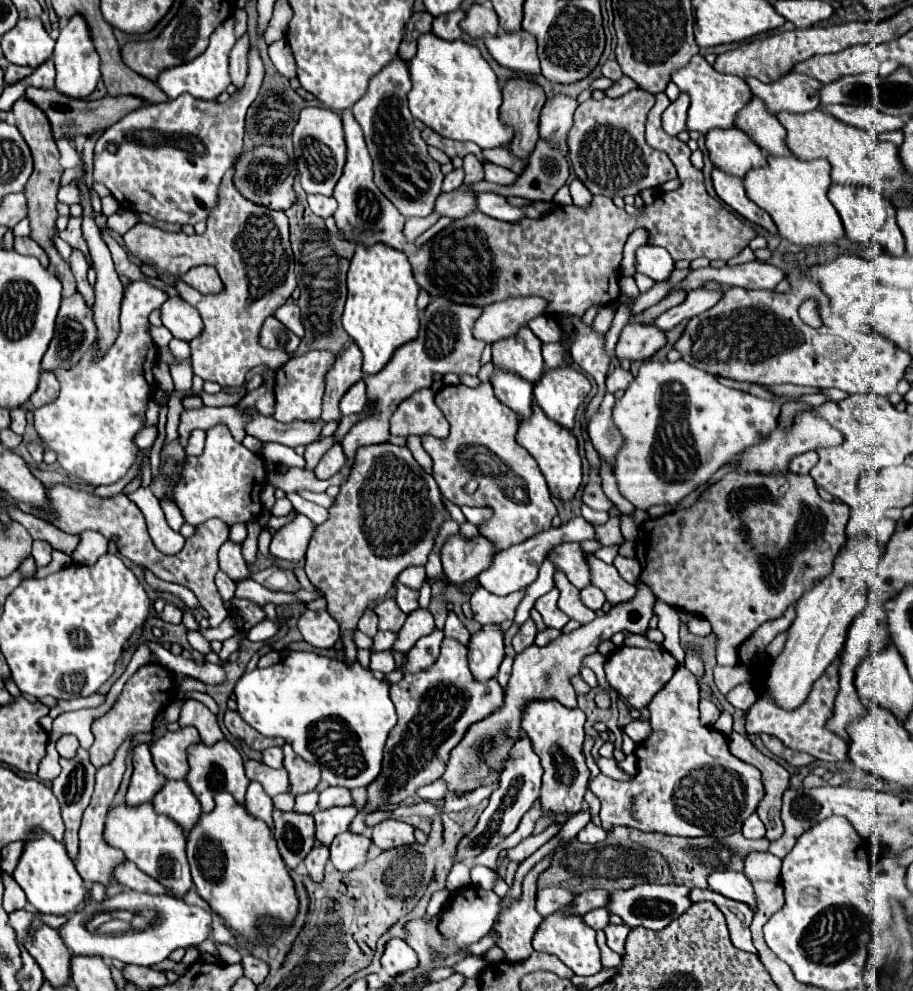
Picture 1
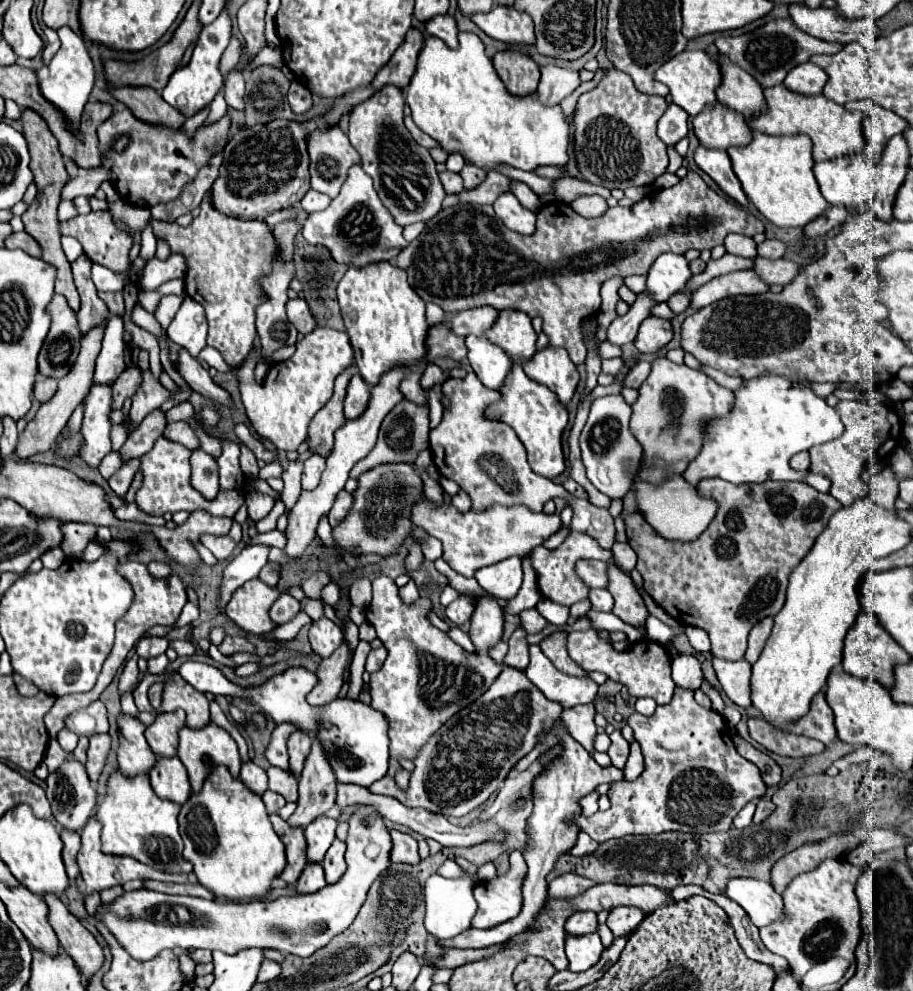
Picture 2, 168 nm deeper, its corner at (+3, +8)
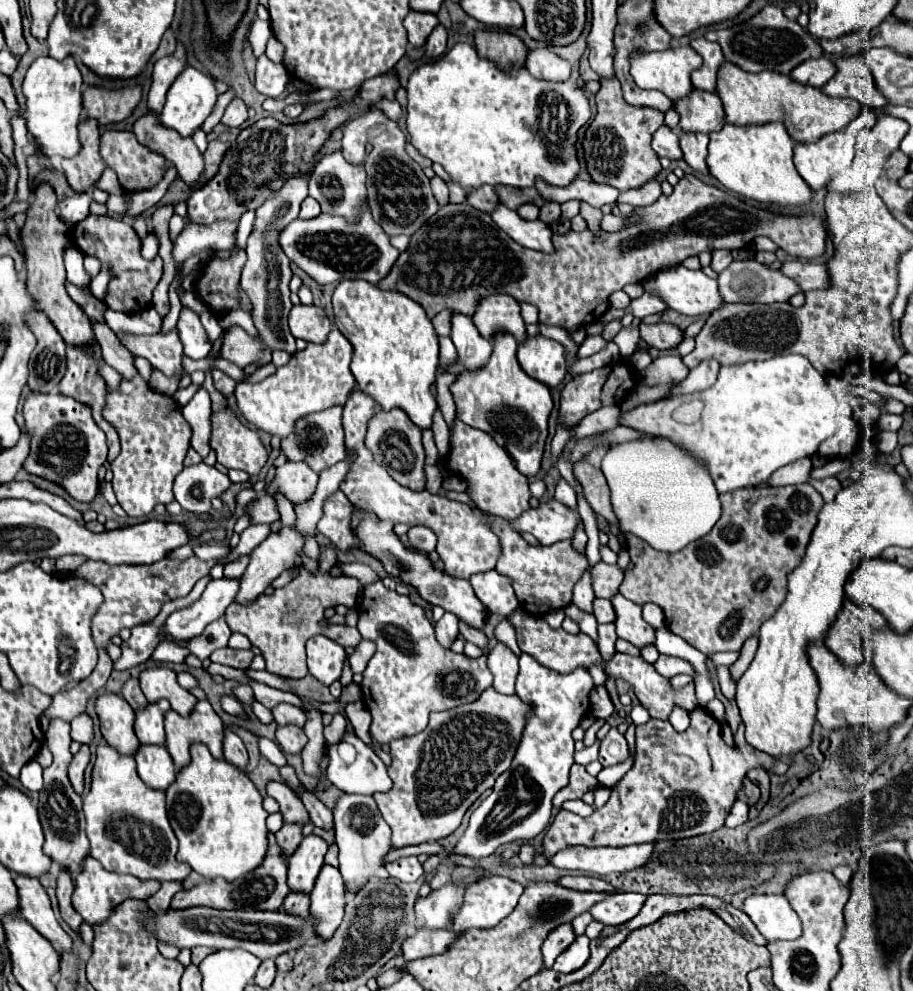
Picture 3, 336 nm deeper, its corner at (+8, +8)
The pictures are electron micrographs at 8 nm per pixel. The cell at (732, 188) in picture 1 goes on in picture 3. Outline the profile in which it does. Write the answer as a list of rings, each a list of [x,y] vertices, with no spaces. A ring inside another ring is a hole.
[[[683,132],[679,136],[681,140],[681,150],[685,162],[699,174],[709,176],[709,166],[707,166],[707,146],[709,146],[709,136],[707,134],[689,134]]]

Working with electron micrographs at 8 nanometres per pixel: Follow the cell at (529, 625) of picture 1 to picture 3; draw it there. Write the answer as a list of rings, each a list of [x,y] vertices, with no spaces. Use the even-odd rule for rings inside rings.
[[[497,642],[495,648],[487,654],[487,666],[493,672],[493,688],[501,694],[513,694],[515,692],[515,678],[519,672],[519,656],[513,654],[511,648]]]

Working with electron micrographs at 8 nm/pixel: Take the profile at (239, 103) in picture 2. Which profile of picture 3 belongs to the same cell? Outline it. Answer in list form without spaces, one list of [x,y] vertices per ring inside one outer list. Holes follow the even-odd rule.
[[[233,98],[233,100],[229,102],[229,106],[227,106],[221,122],[223,122],[225,126],[229,126],[229,128],[237,128],[237,126],[241,126],[245,120],[247,120],[247,106],[245,106],[245,102],[243,102],[241,98]]]

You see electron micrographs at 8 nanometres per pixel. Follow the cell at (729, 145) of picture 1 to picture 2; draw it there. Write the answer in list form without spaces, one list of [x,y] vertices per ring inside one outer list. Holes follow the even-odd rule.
[[[720,102],[706,106],[706,110],[692,120],[692,128],[700,144],[720,150],[730,146],[746,146],[752,136],[746,118],[736,110],[722,106]]]

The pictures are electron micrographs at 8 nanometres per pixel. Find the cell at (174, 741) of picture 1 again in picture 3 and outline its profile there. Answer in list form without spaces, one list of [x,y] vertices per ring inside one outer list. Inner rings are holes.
[[[161,700],[157,704],[149,704],[145,710],[137,710],[135,718],[135,734],[141,744],[165,744],[165,712],[169,712],[171,706],[167,700]]]

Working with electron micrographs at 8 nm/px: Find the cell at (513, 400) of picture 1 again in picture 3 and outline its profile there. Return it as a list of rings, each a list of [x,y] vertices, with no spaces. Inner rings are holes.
[[[455,314],[451,324],[453,324],[451,340],[457,348],[459,362],[471,372],[483,368],[489,362],[491,352],[493,352],[491,342],[485,340],[479,334],[479,330],[473,326],[473,320],[465,318],[463,314]]]

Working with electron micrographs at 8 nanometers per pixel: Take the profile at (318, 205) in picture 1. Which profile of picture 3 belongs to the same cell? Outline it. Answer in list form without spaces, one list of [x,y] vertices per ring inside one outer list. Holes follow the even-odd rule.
[[[307,196],[307,198],[303,200],[303,204],[301,204],[299,218],[315,218],[319,212],[321,212],[321,206],[319,206],[319,202],[317,202],[315,198]]]

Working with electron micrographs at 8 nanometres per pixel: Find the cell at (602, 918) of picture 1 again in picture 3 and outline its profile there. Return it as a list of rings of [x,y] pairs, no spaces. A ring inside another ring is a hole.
[[[561,924],[561,926],[557,926],[557,928],[547,936],[547,940],[545,940],[545,944],[543,944],[545,966],[551,968],[553,962],[555,962],[555,958],[557,958],[567,946],[571,946],[571,942],[575,942],[575,938],[577,938],[577,934],[575,934],[575,930],[573,930],[571,924]]]

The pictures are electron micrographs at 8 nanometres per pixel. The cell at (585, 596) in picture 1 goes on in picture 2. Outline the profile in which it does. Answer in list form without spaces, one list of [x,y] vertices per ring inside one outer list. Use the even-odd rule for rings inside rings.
[[[592,588],[588,598],[590,598],[590,602],[592,602],[592,608],[594,608],[594,610],[600,610],[600,612],[610,612],[612,606],[614,606],[614,598],[610,596],[608,590]]]

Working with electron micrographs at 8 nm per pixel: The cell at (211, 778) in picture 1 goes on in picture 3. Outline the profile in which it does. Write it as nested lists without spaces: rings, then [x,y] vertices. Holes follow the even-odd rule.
[[[200,700],[193,712],[183,718],[175,710],[165,714],[165,732],[167,732],[167,750],[175,762],[175,768],[181,770],[191,762],[189,748],[199,742],[205,744],[213,758],[223,758],[223,722],[211,708],[207,700]]]

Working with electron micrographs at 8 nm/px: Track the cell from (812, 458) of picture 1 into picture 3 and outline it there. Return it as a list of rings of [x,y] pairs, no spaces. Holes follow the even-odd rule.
[[[811,458],[795,460],[795,462],[791,462],[791,464],[781,466],[779,470],[775,470],[775,472],[773,472],[773,478],[769,480],[769,484],[773,484],[773,486],[787,486],[787,484],[807,482],[811,468],[813,468]]]

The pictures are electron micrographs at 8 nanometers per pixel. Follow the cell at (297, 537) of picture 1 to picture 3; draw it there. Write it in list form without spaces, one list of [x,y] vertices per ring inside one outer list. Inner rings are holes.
[[[219,578],[211,580],[201,594],[199,602],[189,608],[173,612],[165,622],[165,636],[177,640],[189,640],[199,636],[207,624],[221,618],[227,606],[235,600],[239,592],[241,578]]]

